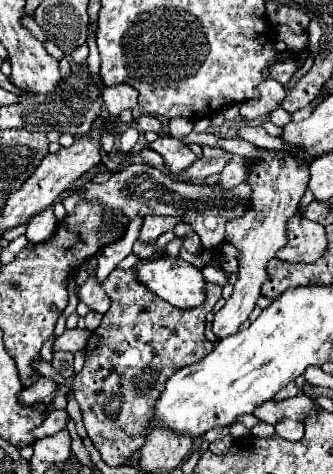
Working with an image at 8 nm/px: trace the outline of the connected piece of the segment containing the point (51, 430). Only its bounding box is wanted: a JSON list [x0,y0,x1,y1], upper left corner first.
[32,411,68,439]

